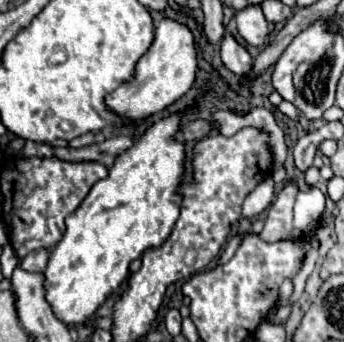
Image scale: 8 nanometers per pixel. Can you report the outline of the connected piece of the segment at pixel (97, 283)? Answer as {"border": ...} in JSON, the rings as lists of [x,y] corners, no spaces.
{"border":[[[197,104],[185,108],[185,112],[171,114],[151,124],[139,138],[135,138],[133,146],[117,156],[115,164],[109,168],[105,180],[97,180],[85,200],[79,204],[75,212],[65,218],[67,232],[63,240],[51,250],[49,264],[45,268],[45,288],[47,302],[53,308],[53,314],[67,324],[83,324],[91,314],[95,314],[105,298],[129,276],[129,264],[139,258],[145,248],[159,246],[167,240],[173,224],[179,216],[179,206],[183,196],[179,188],[185,178],[185,146],[177,140],[181,132],[181,120],[185,114],[195,114]]]}

